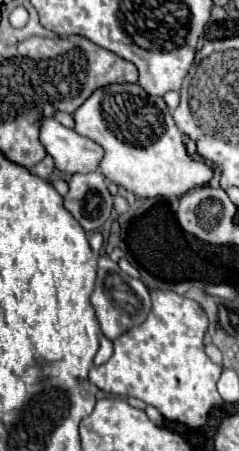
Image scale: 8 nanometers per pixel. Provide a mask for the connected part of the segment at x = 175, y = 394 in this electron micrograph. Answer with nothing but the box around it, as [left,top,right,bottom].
[89,289,223,429]

